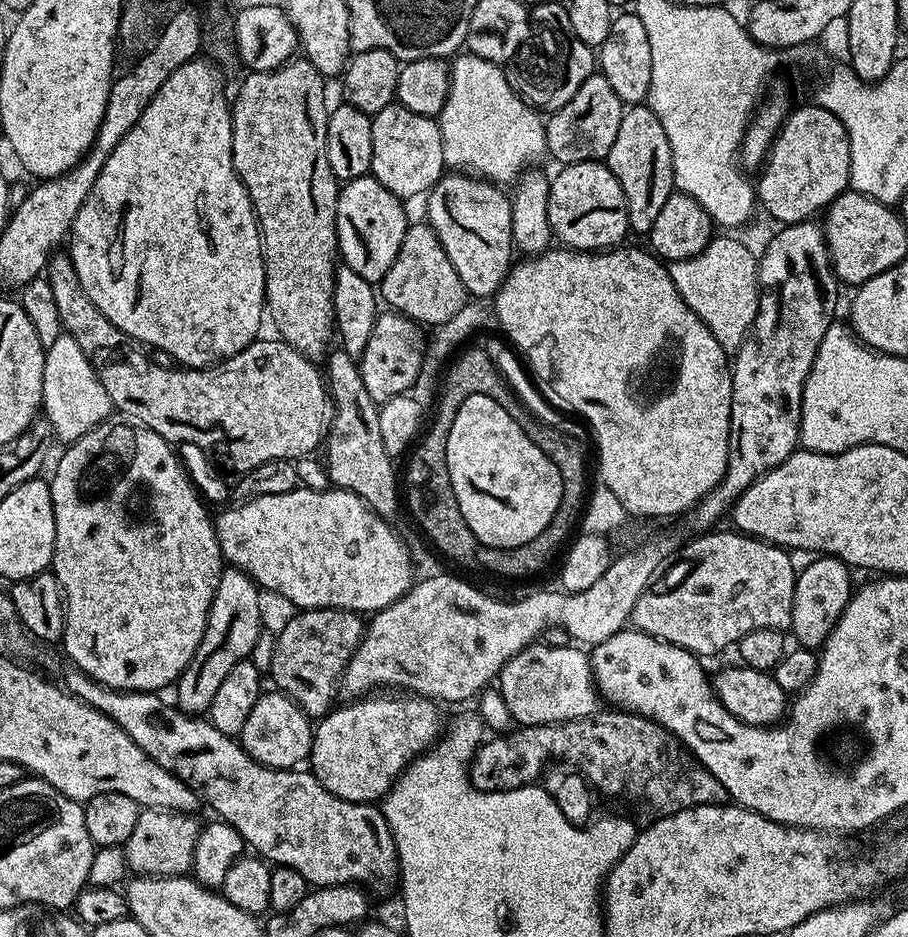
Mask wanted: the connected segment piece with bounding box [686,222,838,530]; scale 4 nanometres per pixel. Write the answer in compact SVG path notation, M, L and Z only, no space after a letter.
M805 222L781 227L773 235L759 259L760 301L757 317L744 340L734 353L732 369L732 409L730 410L730 450L726 462L724 481L713 492L704 496L687 513L686 519L696 530L711 529L720 515L727 513L736 499L757 480L797 451L800 444L800 411L802 410L803 386L814 366L815 355L822 344L827 328L834 323L835 298L838 291L836 272L828 257L828 243L819 223Z

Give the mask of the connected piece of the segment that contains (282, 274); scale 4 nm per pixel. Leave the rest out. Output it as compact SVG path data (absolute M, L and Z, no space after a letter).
M293 58L287 60L281 68L269 72L249 71L248 77L240 84L236 92L236 100L231 101L232 110L232 161L238 178L244 183L252 208L256 212L256 223L260 226L262 237L262 251L264 253L264 298L266 312L270 317L270 324L276 327L275 335L289 344L298 354L313 362L320 362L327 357L330 345L334 340L334 278L338 267L338 245L336 243L336 198L338 195L338 181L330 170L330 158L326 158L326 134L328 133L328 114L330 103L324 97L326 77L319 72L309 60Z

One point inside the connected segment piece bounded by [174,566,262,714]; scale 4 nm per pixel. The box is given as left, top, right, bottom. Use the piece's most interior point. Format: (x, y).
(233, 628)

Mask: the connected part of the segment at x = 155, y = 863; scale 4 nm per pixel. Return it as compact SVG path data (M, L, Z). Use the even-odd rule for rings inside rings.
M165 808L143 809L138 818L138 826L134 826L134 834L130 834L128 841L122 845L129 869L141 876L182 876L191 873L194 846L202 827L201 821L196 821L196 818L187 812L167 812Z

